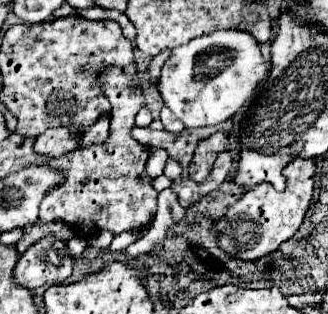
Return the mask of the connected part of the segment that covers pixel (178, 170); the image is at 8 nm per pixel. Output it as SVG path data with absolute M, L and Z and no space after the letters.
M168 158L164 168L164 175L166 175L168 179L178 179L178 177L184 175L184 169L182 169L182 165L180 165L178 161Z

